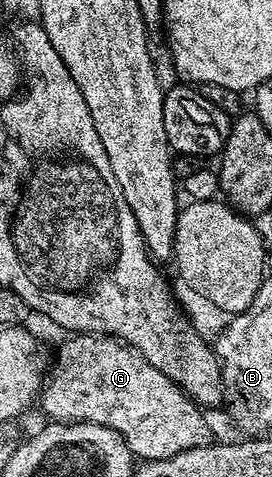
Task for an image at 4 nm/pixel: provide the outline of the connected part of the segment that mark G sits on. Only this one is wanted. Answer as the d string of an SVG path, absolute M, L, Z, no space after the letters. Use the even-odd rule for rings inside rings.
M71 334L66 337L68 340L59 348L59 353L54 353L53 363L49 368L49 375L46 377L41 393L41 404L43 400L43 412L48 417L48 421L57 424L96 424L97 426L109 426L109 430L113 430L117 434L121 434L121 438L129 446L131 455L140 461L164 460L165 458L173 458L173 454L181 454L190 448L200 448L212 439L211 428L207 425L207 420L203 417L204 409L196 404L183 389L178 388L172 380L165 374L161 374L161 370L157 370L157 366L149 366L149 362L145 362L145 358L136 348L129 347L128 344L122 344L120 340L115 340L111 336L93 336L90 334Z

